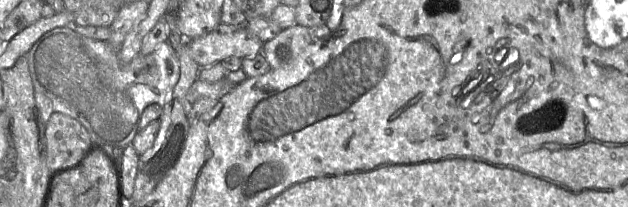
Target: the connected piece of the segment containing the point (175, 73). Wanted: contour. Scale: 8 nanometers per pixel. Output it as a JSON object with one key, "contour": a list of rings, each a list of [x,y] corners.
{"contour":[[[59,27],[45,33],[26,55],[34,90],[52,101],[54,112],[79,121],[89,132],[96,149],[112,153],[108,147],[131,145],[139,131],[144,109],[150,104],[162,107],[170,100],[180,77],[180,61],[171,44],[163,42],[148,55],[138,54],[129,64],[122,64],[118,52],[108,42],[87,38],[70,27]]]}

